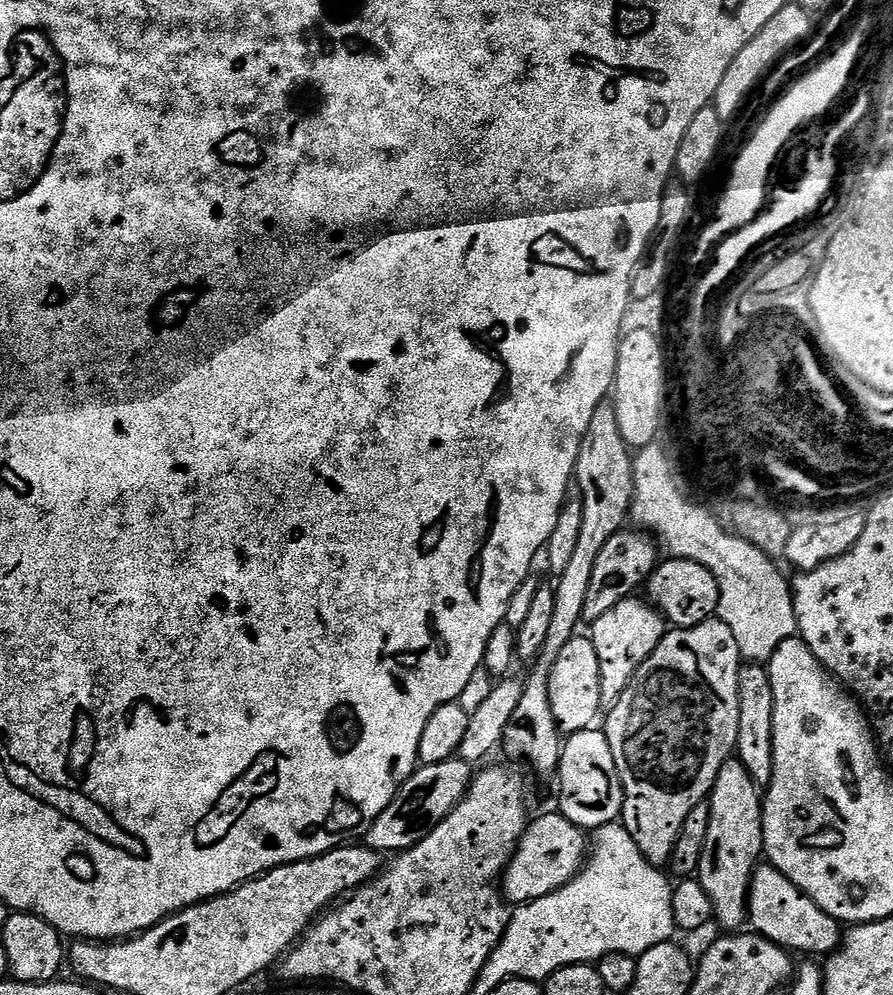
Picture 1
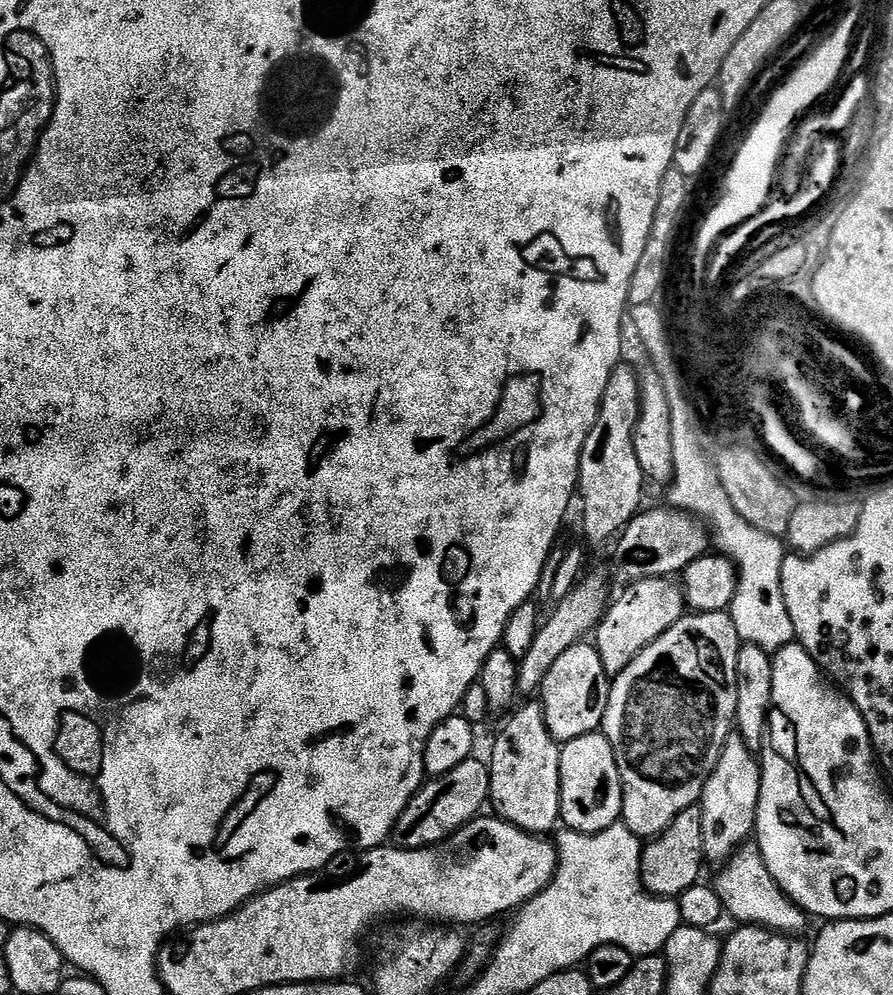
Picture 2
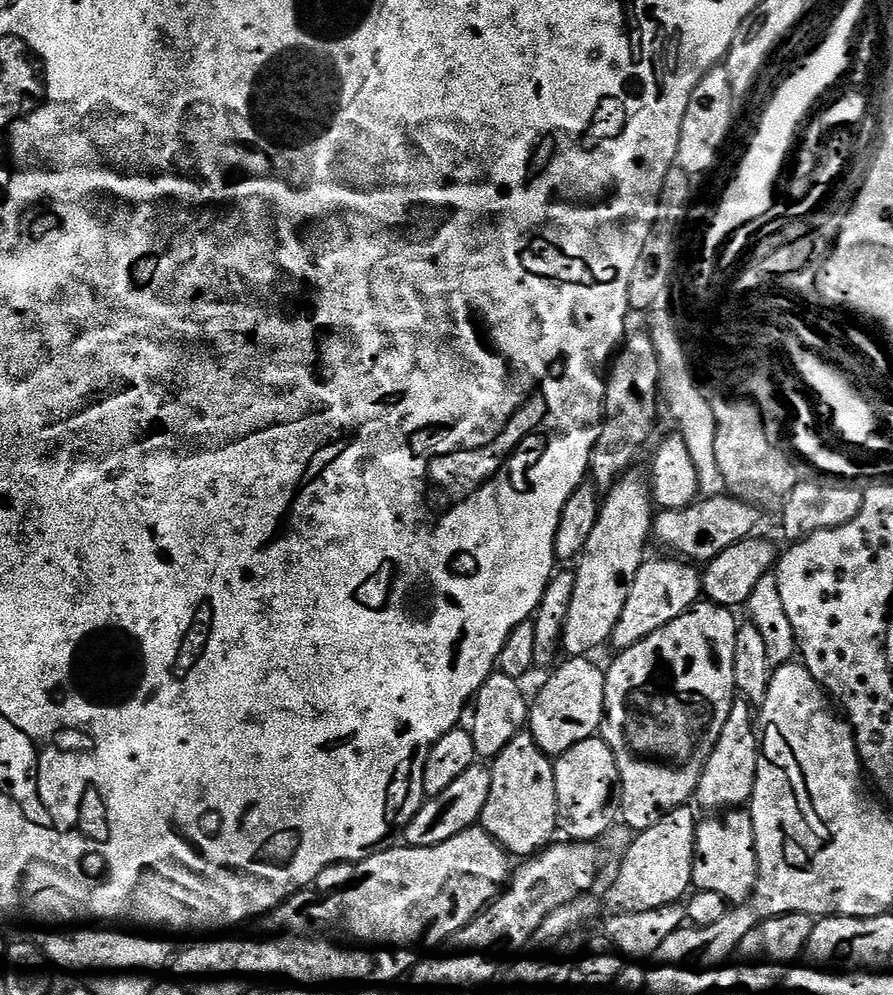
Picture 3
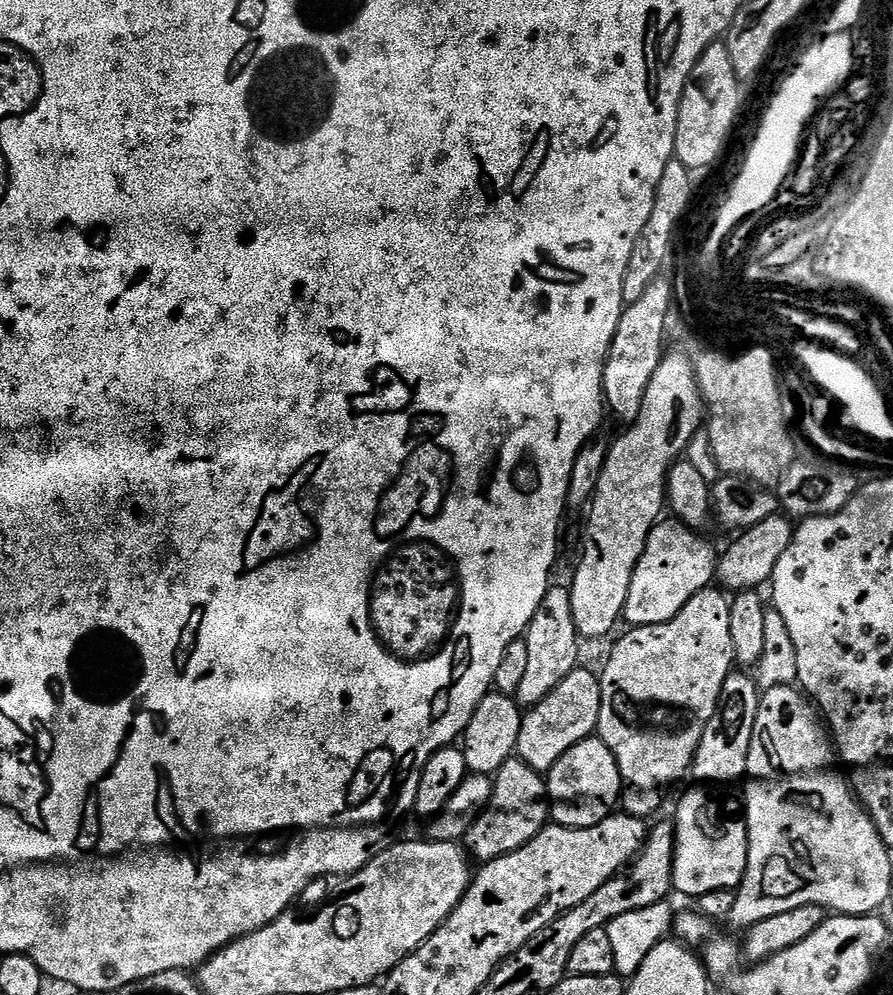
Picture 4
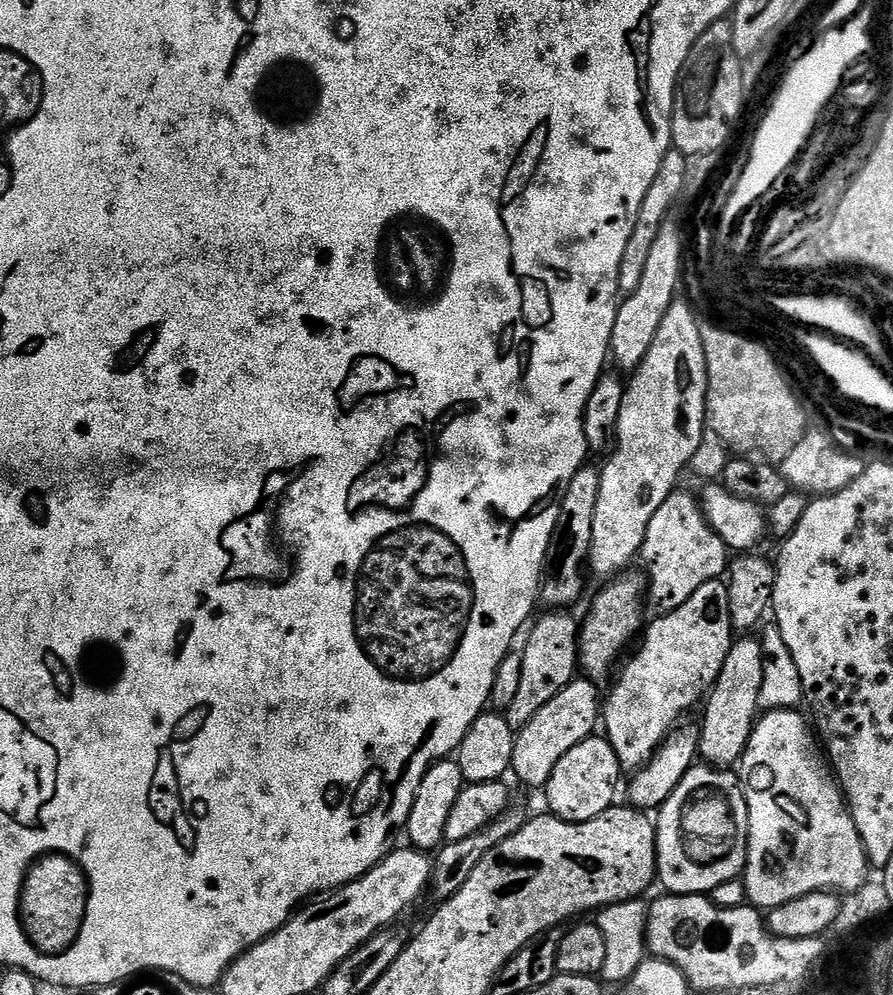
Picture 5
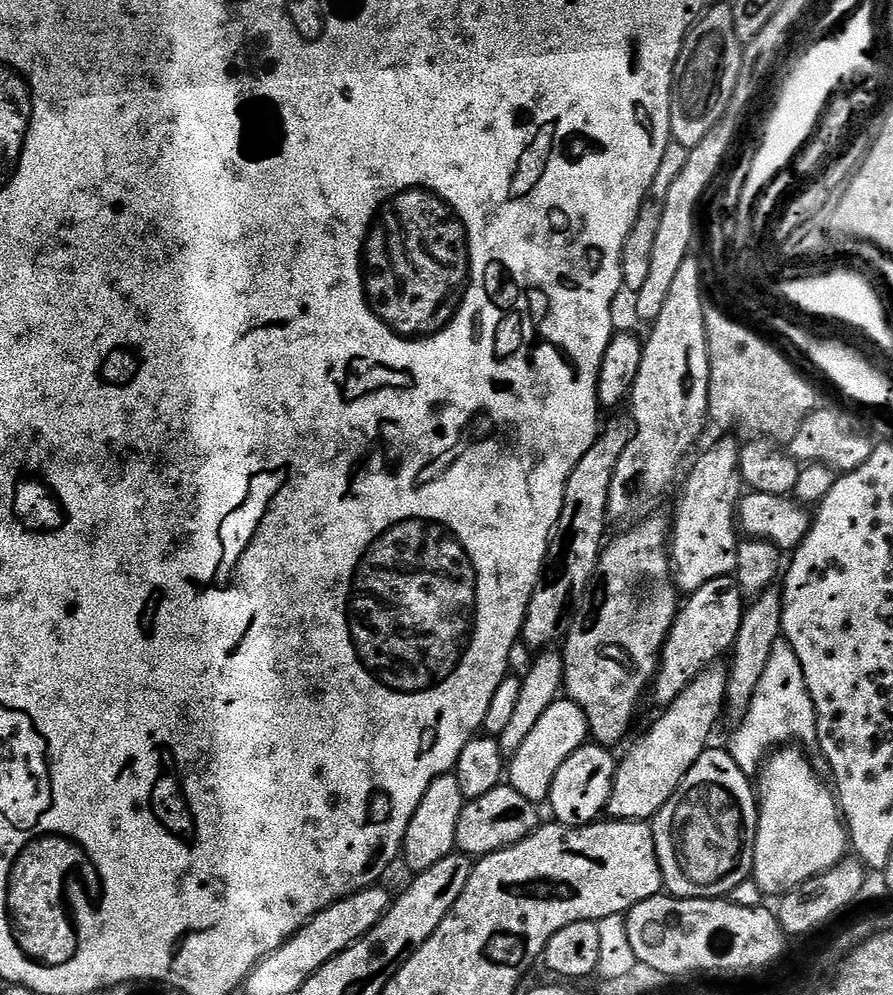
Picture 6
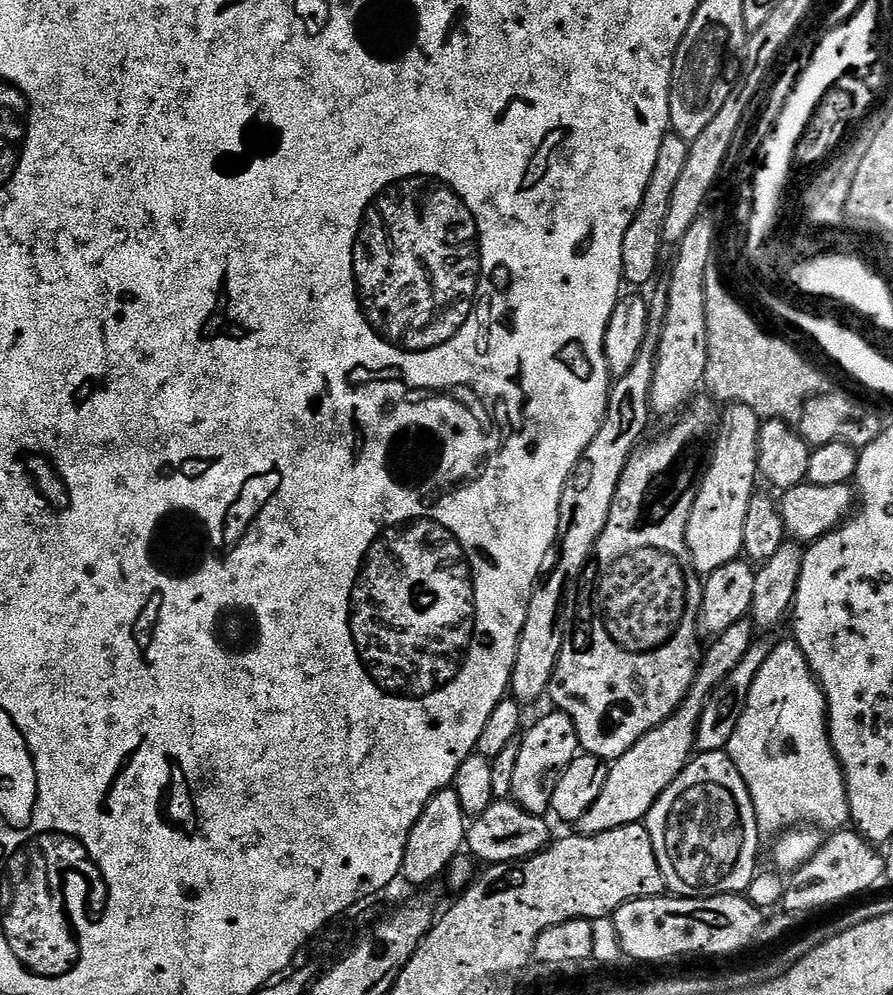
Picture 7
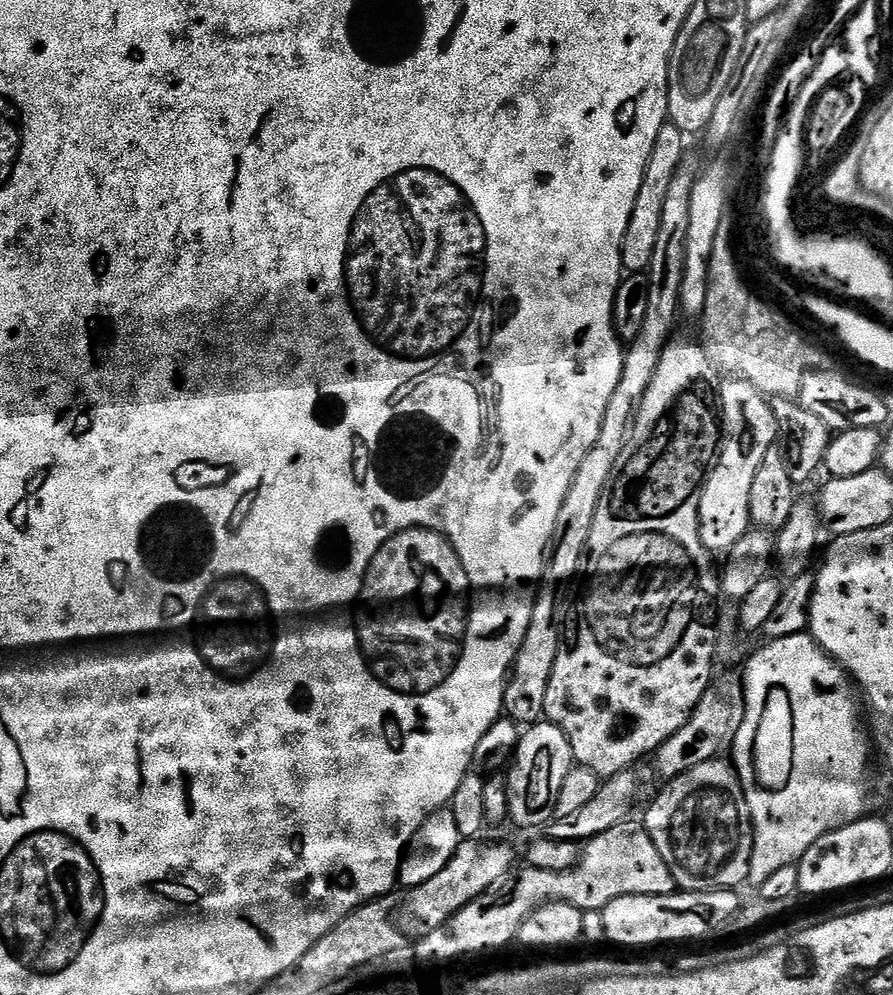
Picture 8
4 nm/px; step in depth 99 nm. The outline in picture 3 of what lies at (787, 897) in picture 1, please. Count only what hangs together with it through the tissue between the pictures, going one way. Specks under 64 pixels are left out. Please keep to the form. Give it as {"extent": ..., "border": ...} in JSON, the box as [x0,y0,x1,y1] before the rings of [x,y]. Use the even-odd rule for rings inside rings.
{"extent":[692,810,756,906],"border":[[[736,810],[725,822],[724,828],[696,829],[696,861],[692,875],[692,888],[698,892],[713,892],[729,905],[736,906],[749,899],[756,891],[756,839],[752,829],[752,818],[747,811]]]}

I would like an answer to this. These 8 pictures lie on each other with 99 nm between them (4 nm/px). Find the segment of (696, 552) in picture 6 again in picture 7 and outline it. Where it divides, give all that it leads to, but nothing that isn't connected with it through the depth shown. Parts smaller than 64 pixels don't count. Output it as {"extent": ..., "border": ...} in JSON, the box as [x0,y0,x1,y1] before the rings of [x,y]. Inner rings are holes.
{"extent":[686,404,761,574],"border":[[[728,404],[723,409],[720,430],[686,526],[686,542],[697,573],[707,574],[726,566],[731,560],[741,559],[746,510],[757,491],[761,423],[761,416],[745,404]]]}

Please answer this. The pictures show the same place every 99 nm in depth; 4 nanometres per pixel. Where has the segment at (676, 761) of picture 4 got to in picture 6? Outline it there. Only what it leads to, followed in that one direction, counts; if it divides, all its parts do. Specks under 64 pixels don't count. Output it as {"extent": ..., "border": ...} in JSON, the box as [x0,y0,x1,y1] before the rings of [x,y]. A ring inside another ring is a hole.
{"extent":[650,575,746,706],"border":[[[735,575],[714,578],[706,582],[697,592],[691,593],[688,600],[679,605],[676,620],[668,632],[668,640],[664,643],[664,651],[660,653],[660,666],[656,669],[654,683],[650,688],[650,696],[667,706],[702,674],[710,665],[717,663],[720,656],[729,651],[736,640],[738,626],[744,617],[746,597],[740,591],[740,583]]]}

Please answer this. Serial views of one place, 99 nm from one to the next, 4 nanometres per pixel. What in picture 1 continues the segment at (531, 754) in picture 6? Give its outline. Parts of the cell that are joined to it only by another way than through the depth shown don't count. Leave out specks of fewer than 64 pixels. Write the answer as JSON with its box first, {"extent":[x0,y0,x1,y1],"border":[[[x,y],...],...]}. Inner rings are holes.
{"extent":[550,634,602,734],"border":[[[577,634],[566,646],[562,646],[562,654],[552,667],[550,674],[550,710],[554,710],[554,718],[561,733],[571,734],[593,727],[601,719],[602,686],[598,670],[598,654],[594,654],[594,646],[587,635]]]}

